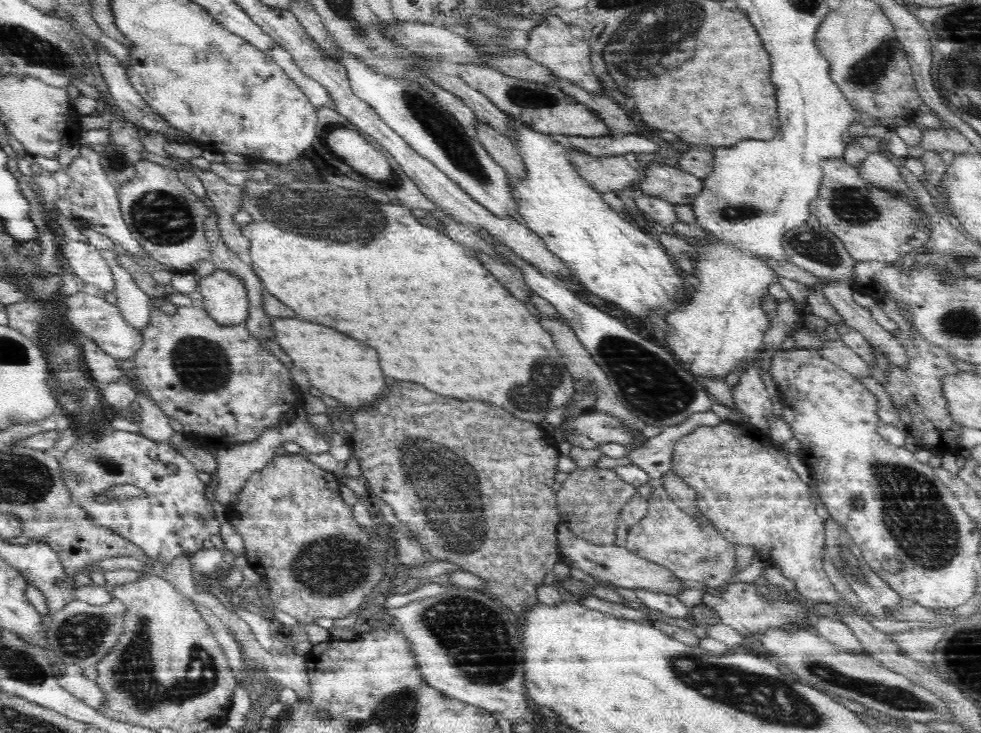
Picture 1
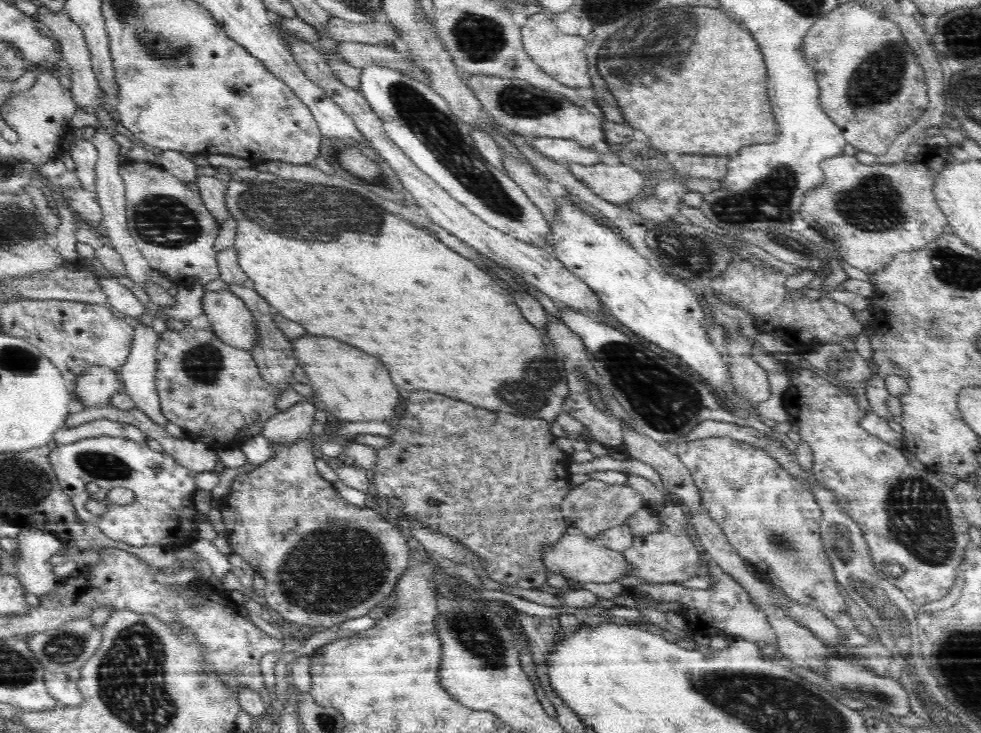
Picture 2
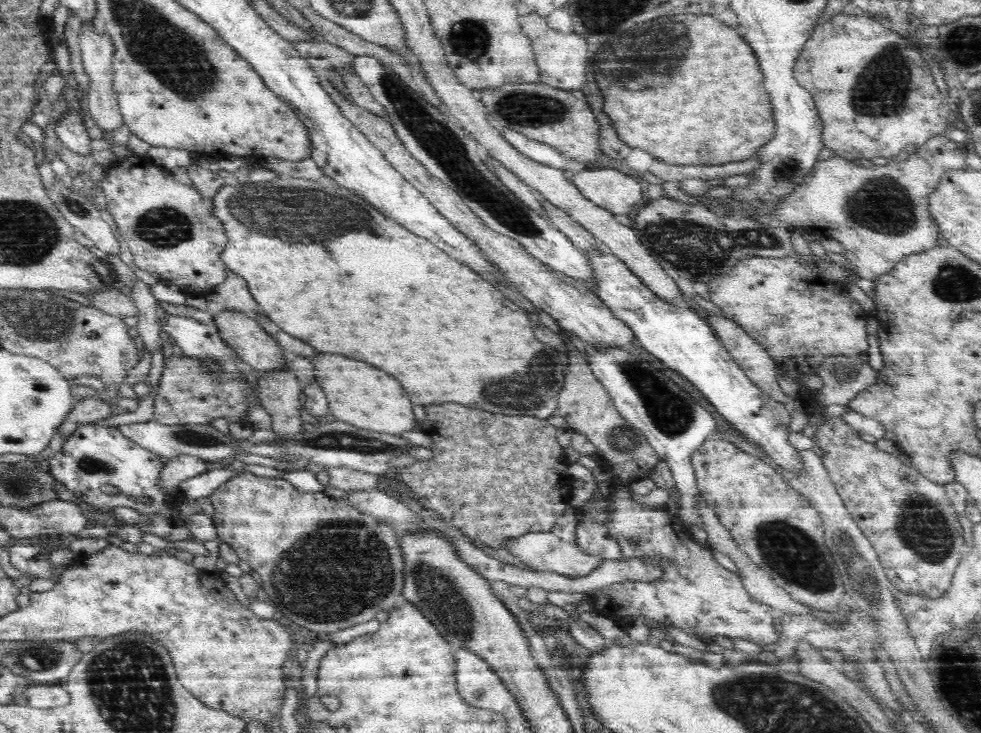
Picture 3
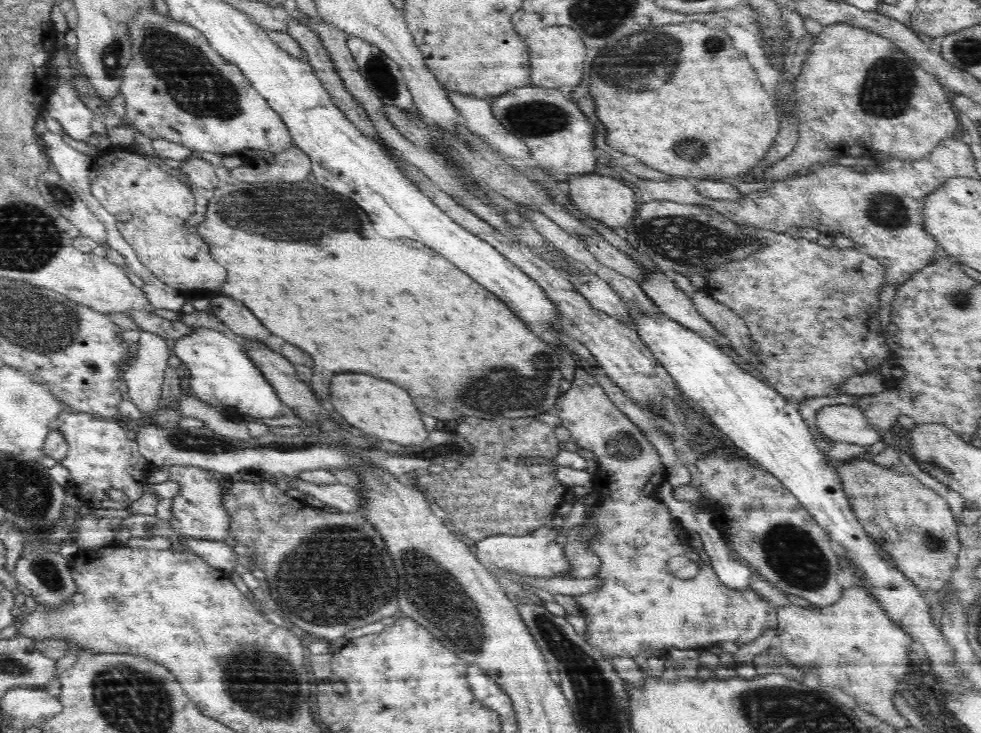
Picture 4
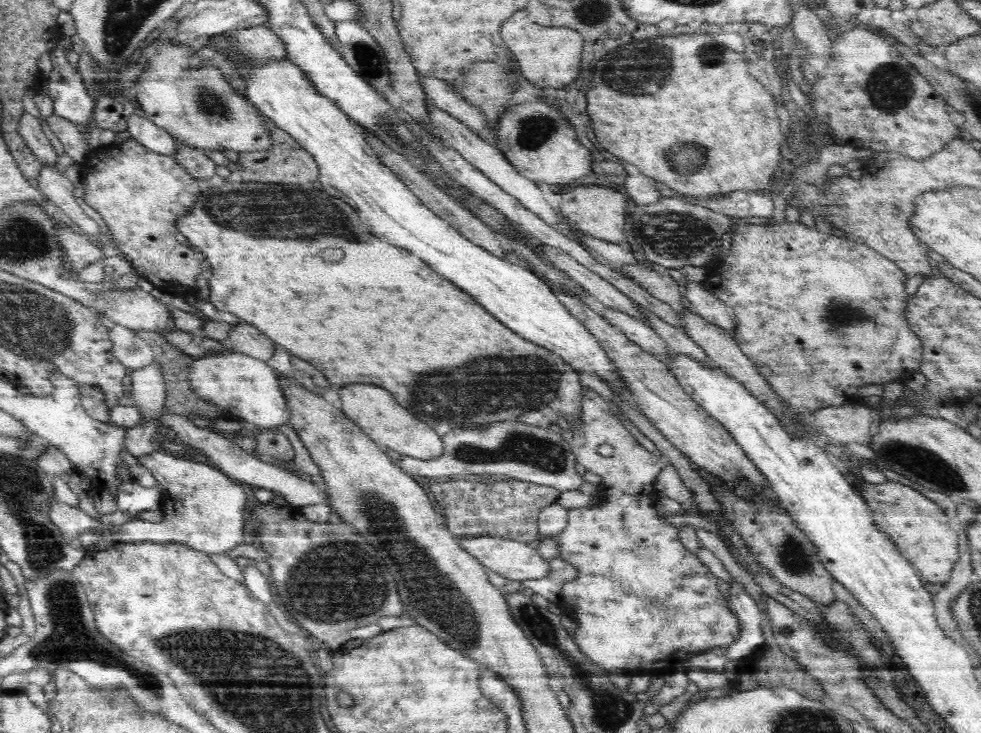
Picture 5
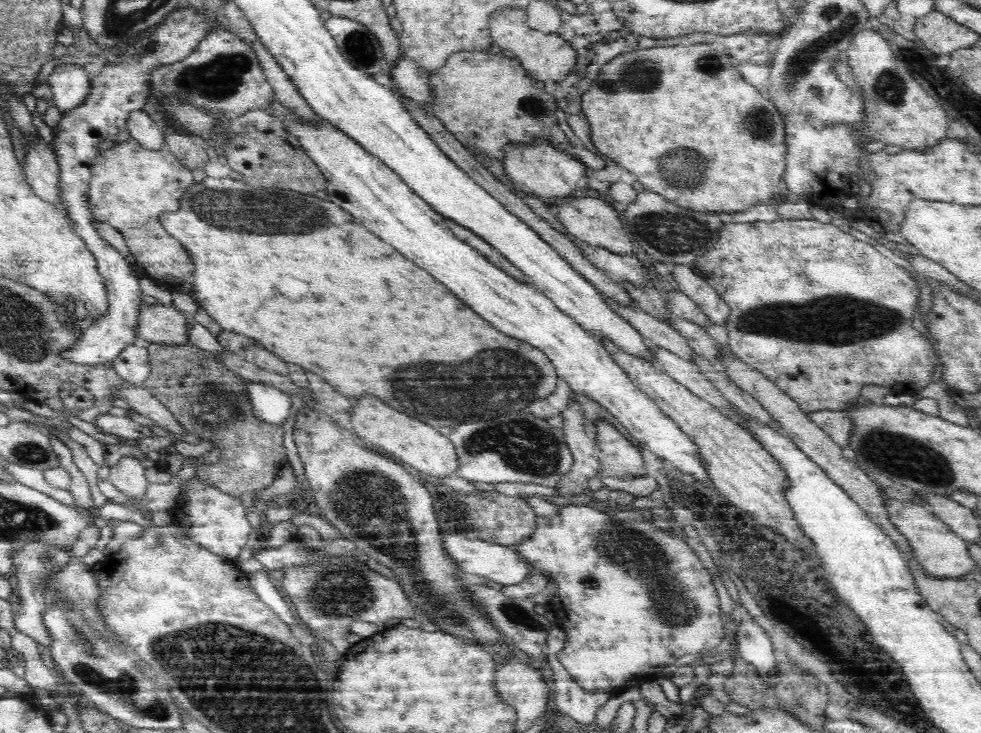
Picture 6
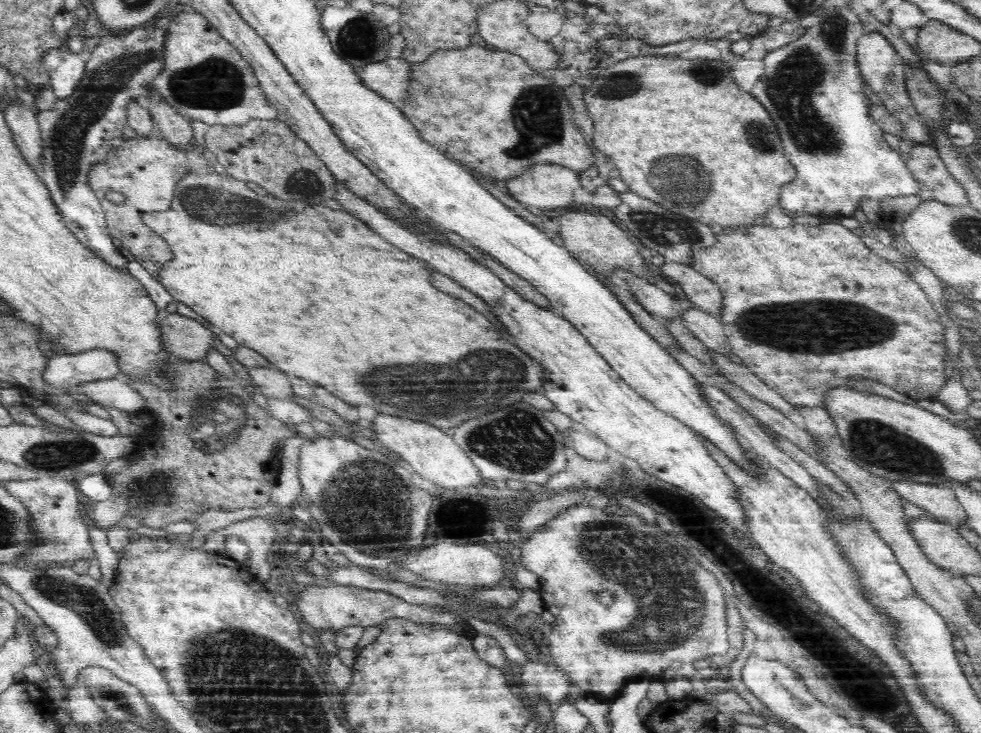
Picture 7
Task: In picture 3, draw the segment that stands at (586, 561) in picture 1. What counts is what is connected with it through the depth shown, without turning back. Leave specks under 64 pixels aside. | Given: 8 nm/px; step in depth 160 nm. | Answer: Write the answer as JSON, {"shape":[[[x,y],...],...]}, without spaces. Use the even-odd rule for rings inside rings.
{"shape":[[[574,508],[568,509],[568,514],[564,514],[554,529],[550,532],[534,532],[520,537],[516,541],[510,541],[506,545],[506,550],[514,558],[527,564],[529,568],[536,571],[550,571],[568,578],[582,578],[603,564],[604,556],[588,555],[588,552],[580,548],[576,543],[576,528],[579,520]]]}

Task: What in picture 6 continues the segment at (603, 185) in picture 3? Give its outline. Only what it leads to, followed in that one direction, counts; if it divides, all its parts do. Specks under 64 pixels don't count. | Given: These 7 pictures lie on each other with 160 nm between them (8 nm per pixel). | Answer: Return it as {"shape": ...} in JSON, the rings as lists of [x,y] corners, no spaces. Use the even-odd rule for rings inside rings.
{"shape":[[[579,197],[574,202],[571,200],[566,201],[564,206],[559,206],[556,217],[568,234],[575,236],[588,246],[599,246],[614,254],[619,254],[623,258],[633,259],[634,253],[632,252],[633,248],[630,238],[622,232],[624,228],[620,224],[620,218],[618,218],[616,210],[608,202],[598,200],[598,197]]]}

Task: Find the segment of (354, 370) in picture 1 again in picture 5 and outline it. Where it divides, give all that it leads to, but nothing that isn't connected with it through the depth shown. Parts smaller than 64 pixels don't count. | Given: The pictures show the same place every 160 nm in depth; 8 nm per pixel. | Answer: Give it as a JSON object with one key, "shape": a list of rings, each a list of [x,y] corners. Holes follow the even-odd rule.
{"shape":[[[352,384],[339,390],[339,397],[342,412],[381,448],[390,448],[400,454],[422,460],[434,460],[442,456],[442,437],[428,423],[417,419],[409,409],[398,406],[390,392],[372,384]]]}

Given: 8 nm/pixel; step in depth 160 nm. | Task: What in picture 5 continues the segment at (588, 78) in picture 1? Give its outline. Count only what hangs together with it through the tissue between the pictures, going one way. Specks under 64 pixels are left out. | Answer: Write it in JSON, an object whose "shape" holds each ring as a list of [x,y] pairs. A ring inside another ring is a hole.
{"shape":[[[524,8],[512,14],[500,28],[502,40],[516,57],[518,68],[524,78],[542,89],[562,89],[581,75],[581,60],[584,52],[584,38],[578,32],[566,27],[540,26],[532,22]]]}

